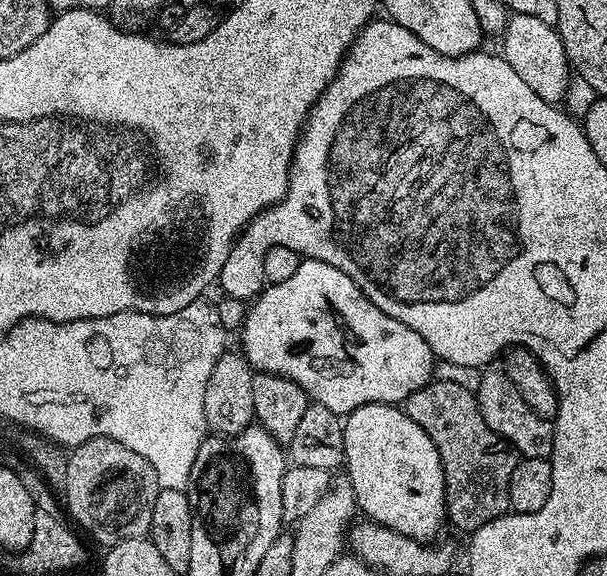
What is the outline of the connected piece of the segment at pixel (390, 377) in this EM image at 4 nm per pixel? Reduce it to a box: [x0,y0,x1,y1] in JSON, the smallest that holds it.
[239,258,435,416]

